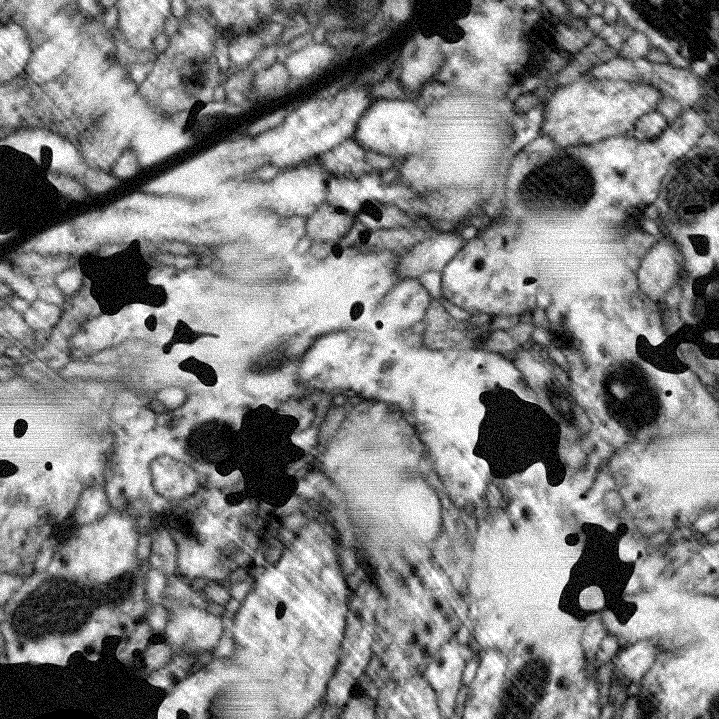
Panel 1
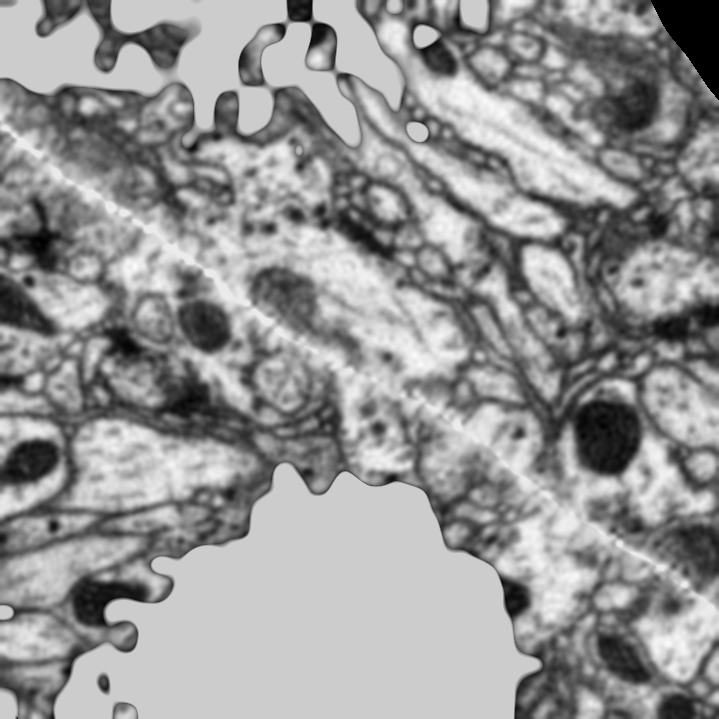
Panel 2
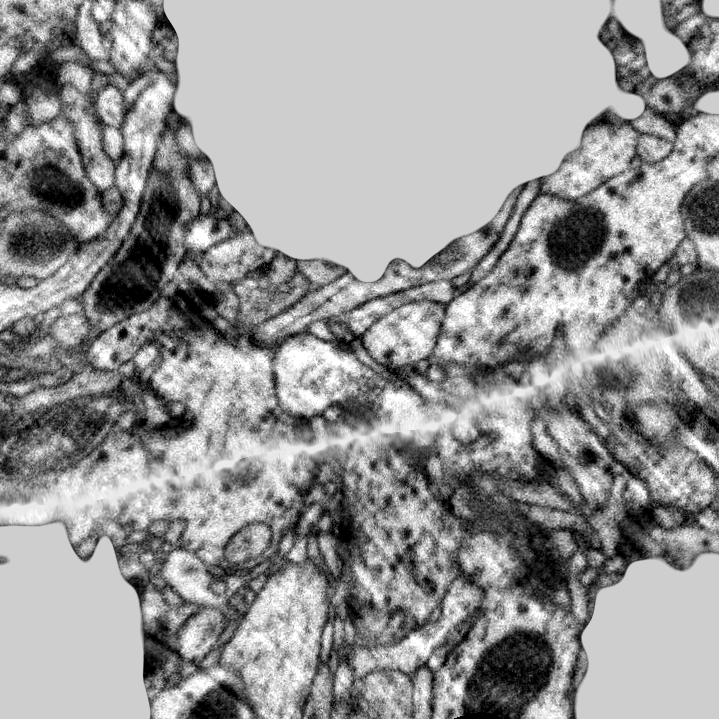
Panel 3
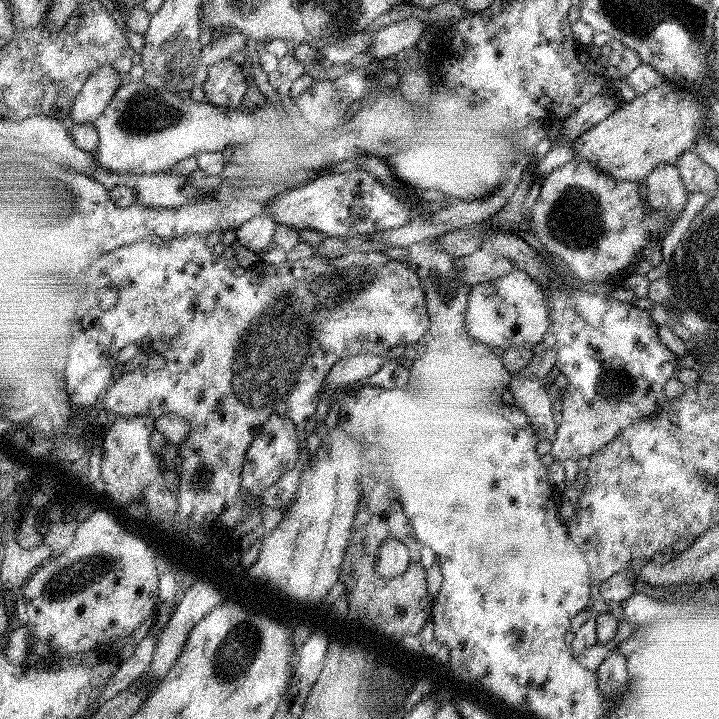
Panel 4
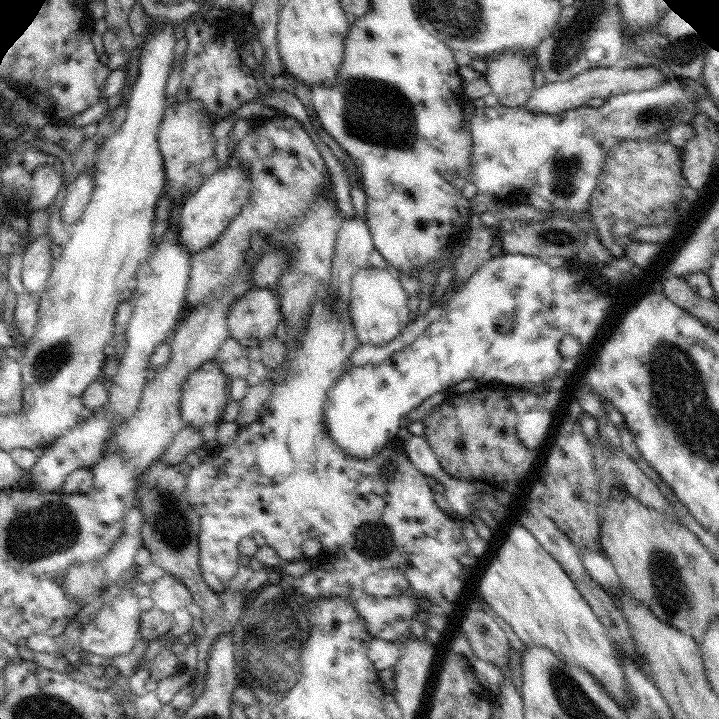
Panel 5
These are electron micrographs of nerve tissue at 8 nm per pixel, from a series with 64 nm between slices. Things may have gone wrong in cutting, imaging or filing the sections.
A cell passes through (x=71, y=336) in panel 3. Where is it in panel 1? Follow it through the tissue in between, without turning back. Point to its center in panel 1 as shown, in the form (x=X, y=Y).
(x=42, y=316)

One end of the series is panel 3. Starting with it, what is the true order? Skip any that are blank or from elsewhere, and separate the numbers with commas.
3, 5, 1, 2, 4

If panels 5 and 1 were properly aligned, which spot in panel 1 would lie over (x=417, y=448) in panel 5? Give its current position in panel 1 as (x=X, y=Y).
(x=334, y=421)

